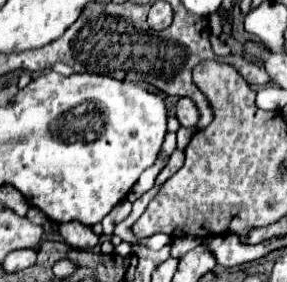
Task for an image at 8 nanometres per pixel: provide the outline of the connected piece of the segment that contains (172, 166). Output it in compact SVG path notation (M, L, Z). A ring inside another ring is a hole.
M176 149L176 151L172 153L170 161L166 163L166 167L160 171L160 175L158 175L158 179L156 179L156 185L166 183L166 181L168 181L168 179L182 167L182 163L184 163L184 153L182 153L180 149Z

